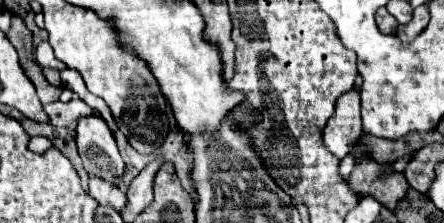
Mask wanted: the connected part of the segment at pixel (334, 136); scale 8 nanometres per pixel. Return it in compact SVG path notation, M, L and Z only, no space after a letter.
M356 88L344 92L340 100L336 100L336 112L328 120L324 128L324 146L334 152L338 158L344 158L356 140L362 136L362 120L360 120L360 94Z

